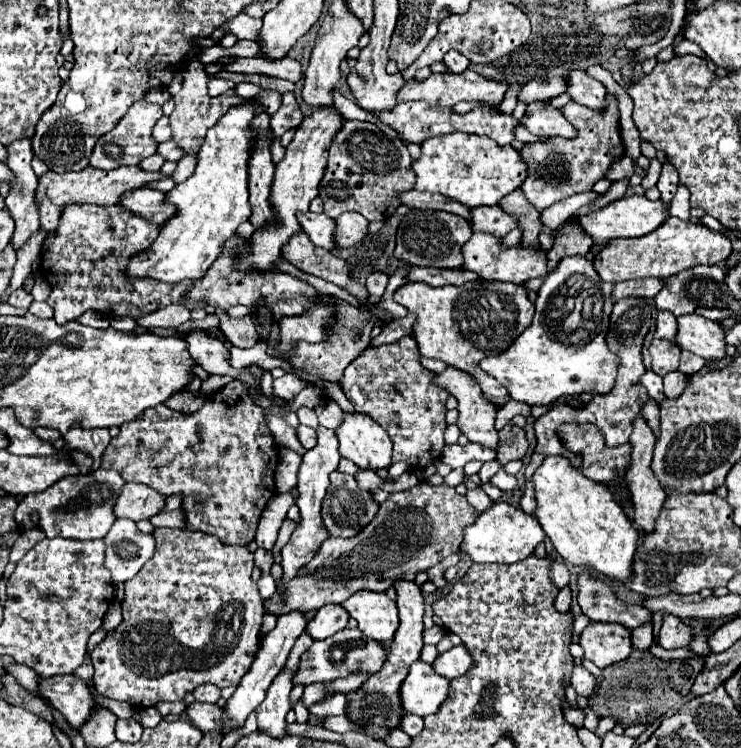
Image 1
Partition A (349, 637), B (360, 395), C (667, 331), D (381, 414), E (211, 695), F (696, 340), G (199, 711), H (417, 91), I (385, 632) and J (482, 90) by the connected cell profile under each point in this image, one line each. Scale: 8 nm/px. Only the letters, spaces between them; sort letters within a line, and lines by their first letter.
A
B D
C
E
F
G
H J
I

